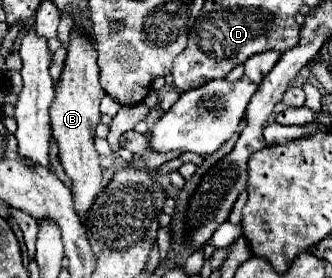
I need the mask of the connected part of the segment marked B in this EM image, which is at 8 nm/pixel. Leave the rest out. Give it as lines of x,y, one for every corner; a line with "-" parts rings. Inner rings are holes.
76,31
70,33
70,49
66,57
66,65
60,77
60,83
56,85
56,97
52,103
50,119
52,119
52,135
58,143
58,157
64,167
64,173
72,181
72,199
74,209
78,217
86,217
90,211
94,199
102,191
102,167
98,153
94,149
94,129
100,123
100,99
106,95
98,81
98,63
96,63
96,49
88,39
82,35
76,35

